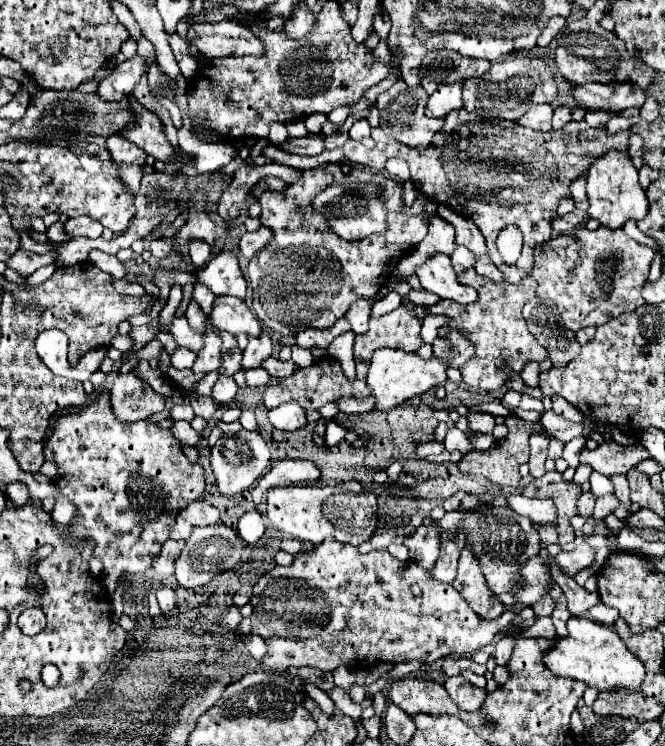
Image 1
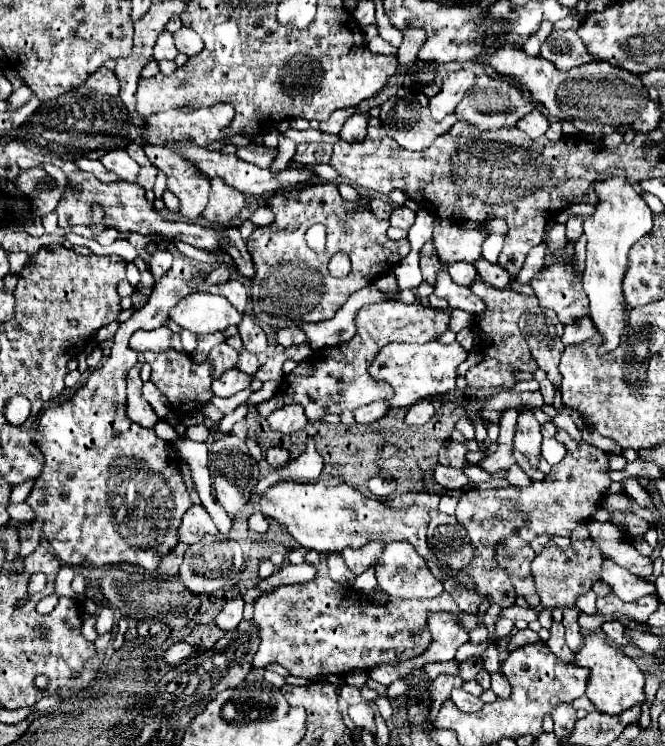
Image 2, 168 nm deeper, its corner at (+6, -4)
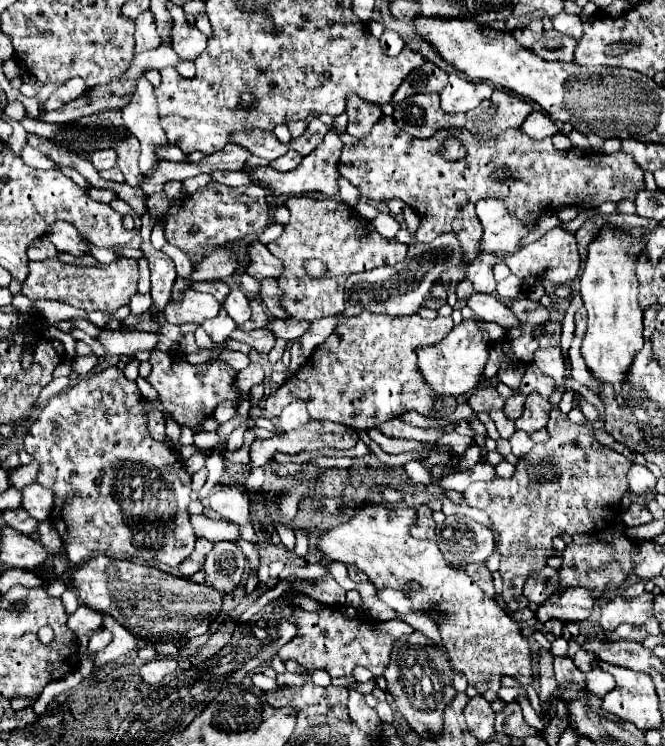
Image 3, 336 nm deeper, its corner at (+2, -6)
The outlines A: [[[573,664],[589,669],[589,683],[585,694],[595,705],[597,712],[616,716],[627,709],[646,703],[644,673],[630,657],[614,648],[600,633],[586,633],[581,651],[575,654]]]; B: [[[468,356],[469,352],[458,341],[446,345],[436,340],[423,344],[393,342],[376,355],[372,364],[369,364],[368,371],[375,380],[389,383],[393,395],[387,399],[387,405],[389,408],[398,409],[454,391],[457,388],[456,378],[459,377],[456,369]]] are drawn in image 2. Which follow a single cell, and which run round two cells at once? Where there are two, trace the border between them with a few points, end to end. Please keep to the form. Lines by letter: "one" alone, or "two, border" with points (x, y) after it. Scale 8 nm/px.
A: one
B: one

